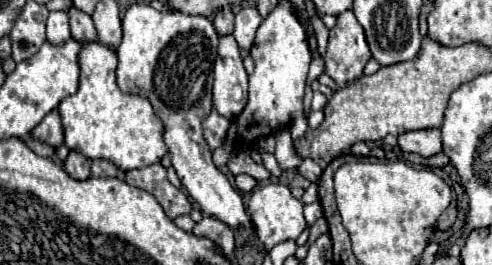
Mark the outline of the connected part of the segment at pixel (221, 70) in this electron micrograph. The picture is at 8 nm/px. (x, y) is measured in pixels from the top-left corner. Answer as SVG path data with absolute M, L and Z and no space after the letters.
M232 34L220 36L218 56L214 62L212 104L220 116L234 120L248 102L248 76L242 66L242 56Z

